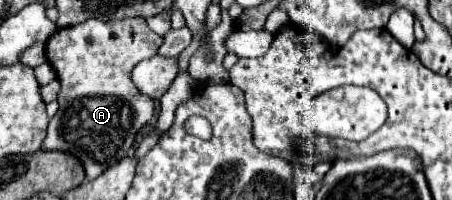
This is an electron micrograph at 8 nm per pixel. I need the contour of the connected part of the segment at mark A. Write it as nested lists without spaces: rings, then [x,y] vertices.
[[[140,16],[108,22],[90,18],[82,24],[56,30],[46,42],[46,58],[60,80],[60,108],[50,118],[42,150],[58,150],[78,158],[88,182],[126,158],[136,132],[154,114],[154,102],[138,94],[138,88],[130,80],[130,70],[140,60],[152,58],[162,42]]]

